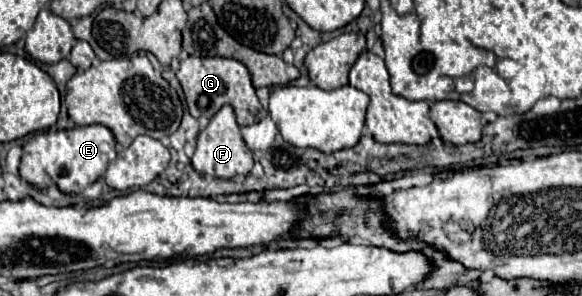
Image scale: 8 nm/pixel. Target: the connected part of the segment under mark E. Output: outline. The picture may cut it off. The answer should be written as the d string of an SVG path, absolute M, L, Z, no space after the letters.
M91 124L69 130L47 130L32 135L23 146L23 156L19 165L20 177L33 184L33 169L42 167L54 182L54 177L66 168L66 193L81 193L81 190L99 180L109 162L117 156L115 138L109 128Z

